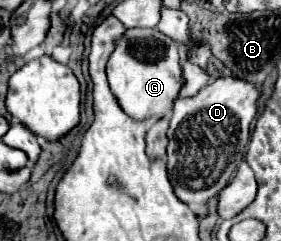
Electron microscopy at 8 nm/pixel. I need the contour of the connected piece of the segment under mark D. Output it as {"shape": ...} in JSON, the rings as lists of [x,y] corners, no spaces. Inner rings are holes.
{"shape":[[[218,78],[192,98],[174,102],[168,128],[168,178],[176,196],[188,206],[198,206],[196,216],[208,216],[208,202],[234,176],[250,140],[248,124],[256,116],[260,90],[240,78]],[[204,204],[204,206],[200,206]]]}

